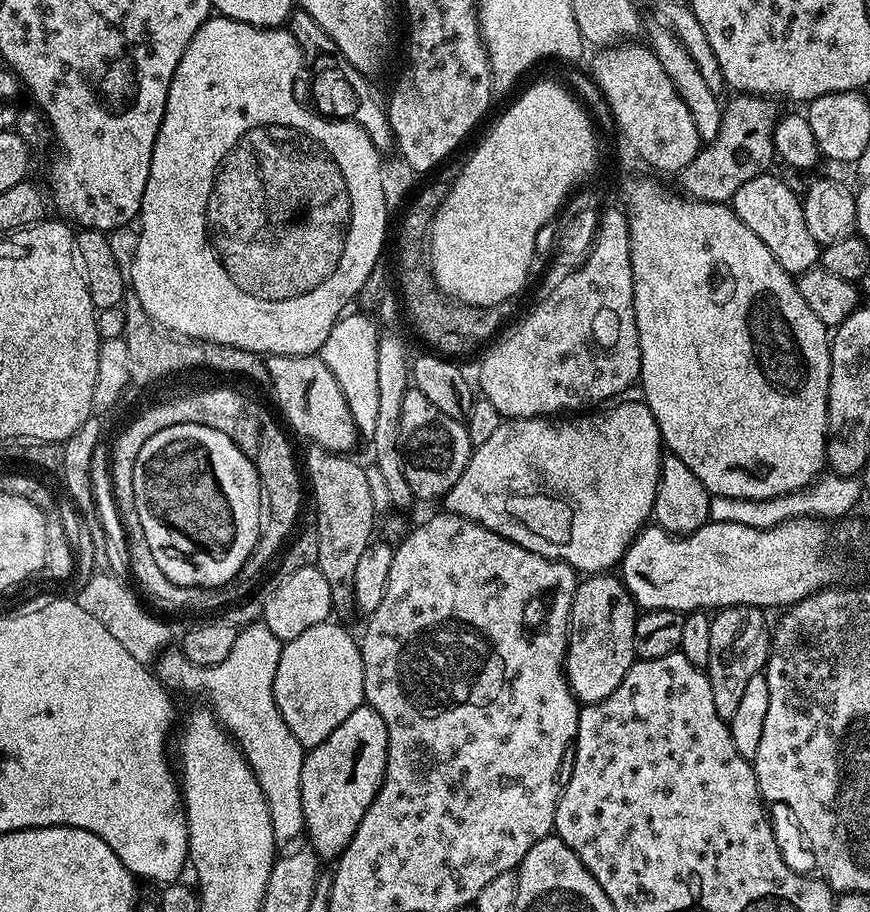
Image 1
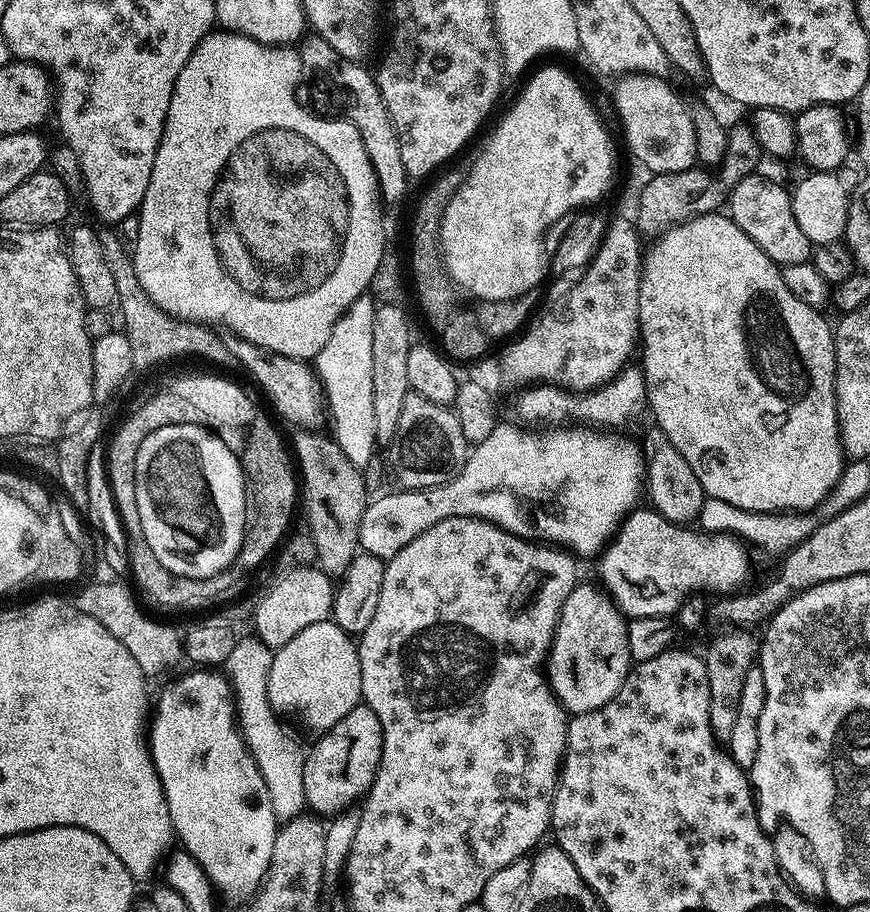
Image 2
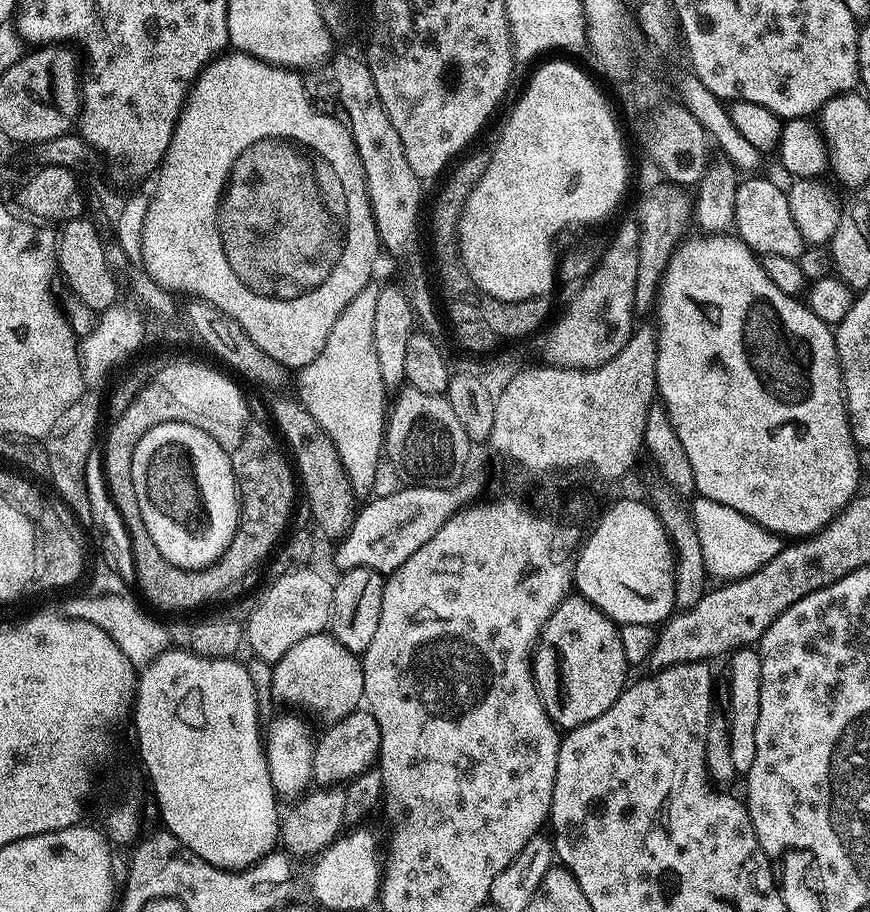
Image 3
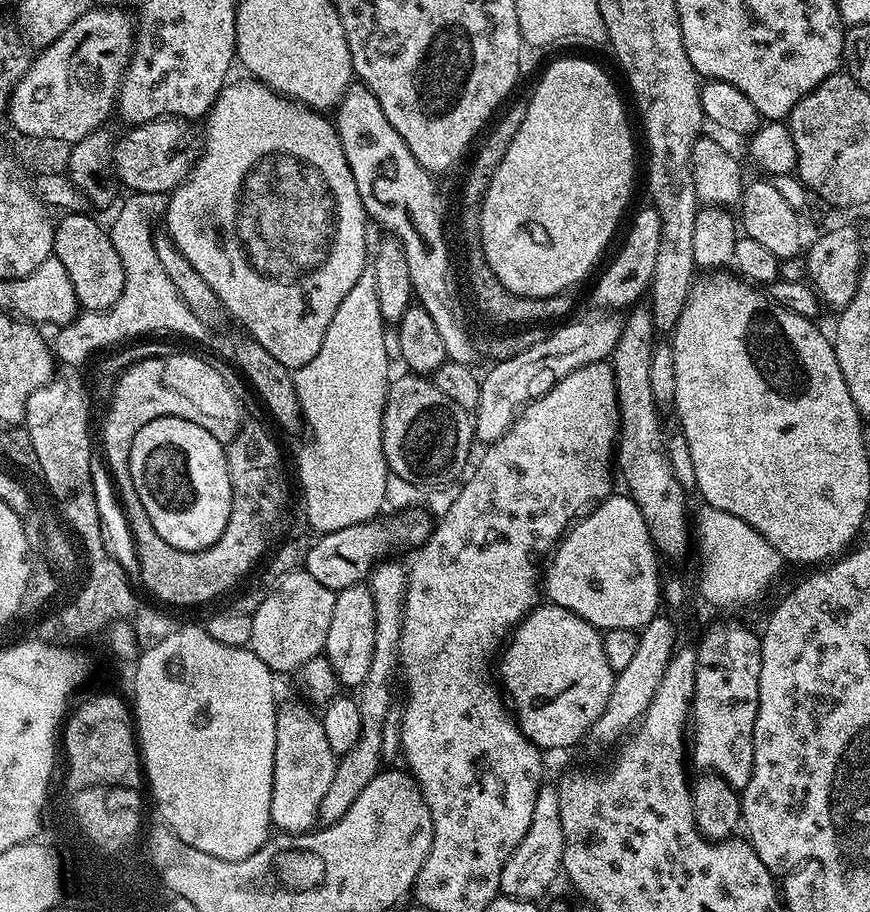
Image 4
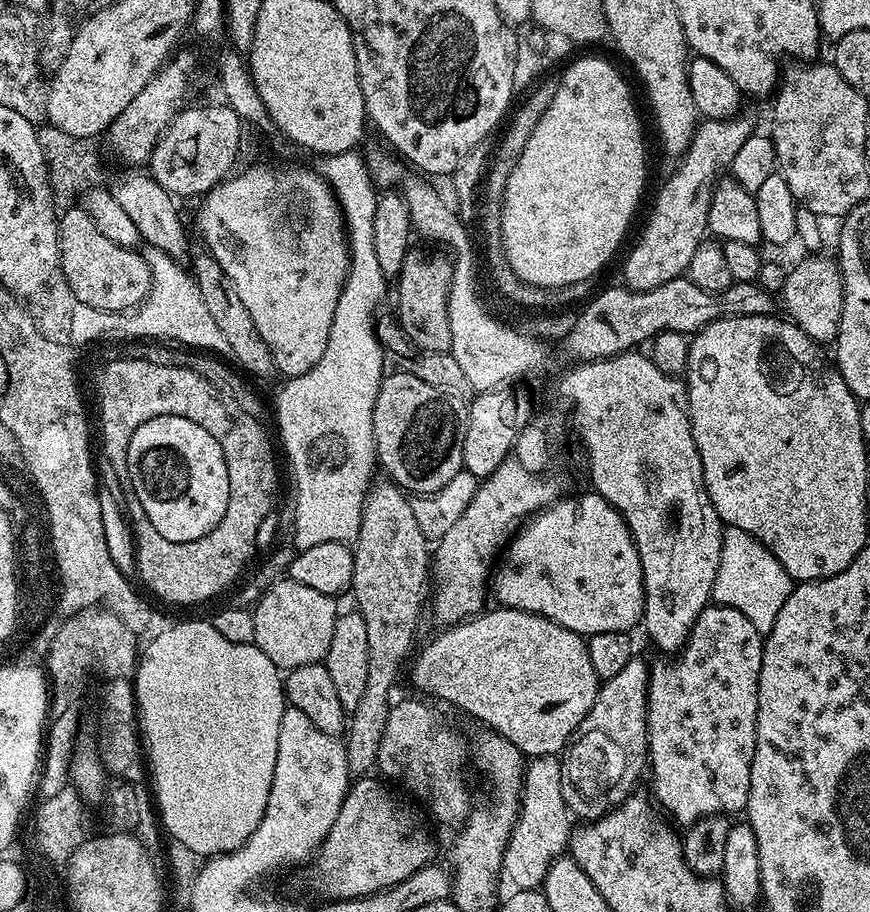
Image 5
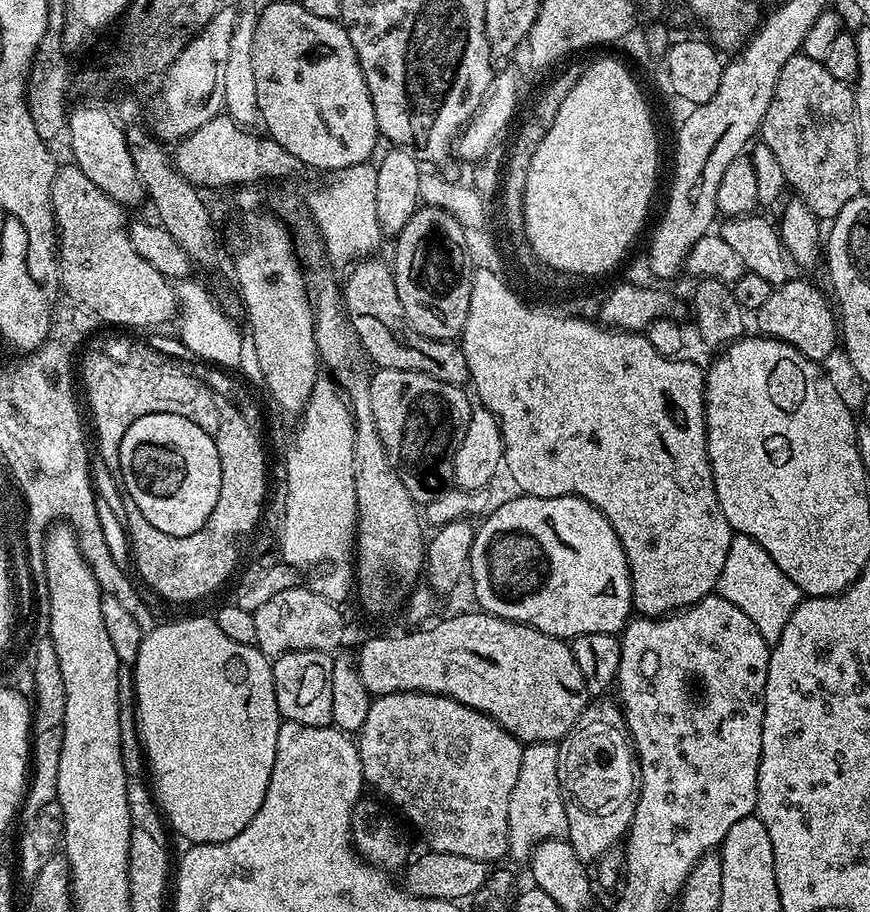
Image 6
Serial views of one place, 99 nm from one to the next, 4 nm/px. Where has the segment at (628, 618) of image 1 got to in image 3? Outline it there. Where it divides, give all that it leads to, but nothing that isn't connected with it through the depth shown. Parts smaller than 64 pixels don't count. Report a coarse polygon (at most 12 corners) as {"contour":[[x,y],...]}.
{"contour":[[565,596],[532,676],[552,723],[610,710],[630,665],[616,621]]}

